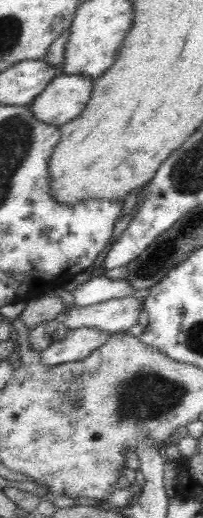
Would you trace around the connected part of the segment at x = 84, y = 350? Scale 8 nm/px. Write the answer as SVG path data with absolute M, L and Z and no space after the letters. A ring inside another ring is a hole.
M79 327L70 330L65 339L53 343L39 355L45 365L57 366L85 360L94 349L101 347L110 333L94 327Z

